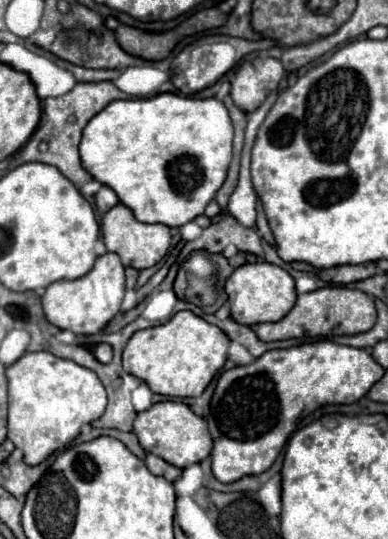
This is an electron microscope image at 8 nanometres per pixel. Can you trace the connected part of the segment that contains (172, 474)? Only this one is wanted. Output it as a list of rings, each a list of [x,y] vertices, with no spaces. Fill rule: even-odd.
[[[146,453],[144,463],[146,463],[146,467],[148,467],[154,475],[166,477],[166,479],[172,481],[172,483],[182,475],[182,469],[178,469],[178,467],[174,467],[174,465],[170,465],[170,463],[166,463],[164,459],[160,459],[160,457],[152,455],[152,453]]]

